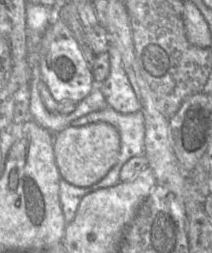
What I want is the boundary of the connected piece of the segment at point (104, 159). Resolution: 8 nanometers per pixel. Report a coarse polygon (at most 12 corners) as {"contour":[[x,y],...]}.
{"contour":[[102,122],[53,135],[60,175],[90,187],[118,160],[117,129]]}

